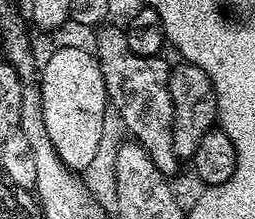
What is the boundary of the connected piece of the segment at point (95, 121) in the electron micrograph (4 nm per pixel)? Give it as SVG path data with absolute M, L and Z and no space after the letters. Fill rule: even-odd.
M61 47L49 55L39 78L43 125L55 145L55 153L72 171L85 173L97 159L105 139L107 96L103 73L92 50Z

